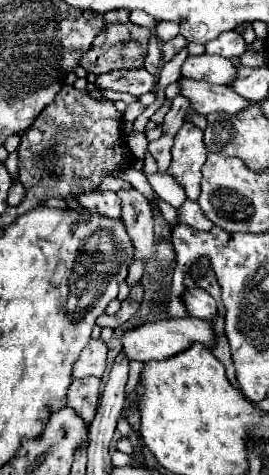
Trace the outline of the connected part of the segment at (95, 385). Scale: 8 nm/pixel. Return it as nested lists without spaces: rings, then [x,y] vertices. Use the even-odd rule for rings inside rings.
[[[89,377],[89,379],[81,379],[81,381],[73,381],[69,385],[69,393],[67,393],[67,407],[75,409],[75,413],[85,421],[91,423],[91,419],[97,413],[97,405],[99,405],[99,379]]]

